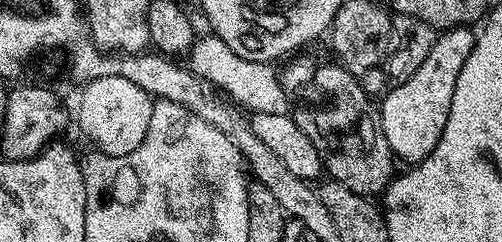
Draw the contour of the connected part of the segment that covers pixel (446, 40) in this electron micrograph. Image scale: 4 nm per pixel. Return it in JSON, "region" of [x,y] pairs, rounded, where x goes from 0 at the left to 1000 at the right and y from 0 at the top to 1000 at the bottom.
{"region":[[[908,107],[871,136],[865,198],[857,198],[849,248],[841,248],[833,298],[825,298],[825,314],[807,339],[787,343],[781,376],[767,397],[765,426],[755,426],[761,545],[795,665],[799,653],[813,669],[805,678],[827,678],[865,628],[896,479],[912,298],[920,298],[920,264],[928,264],[928,231],[936,231],[946,178],[948,140],[930,107]]]}

